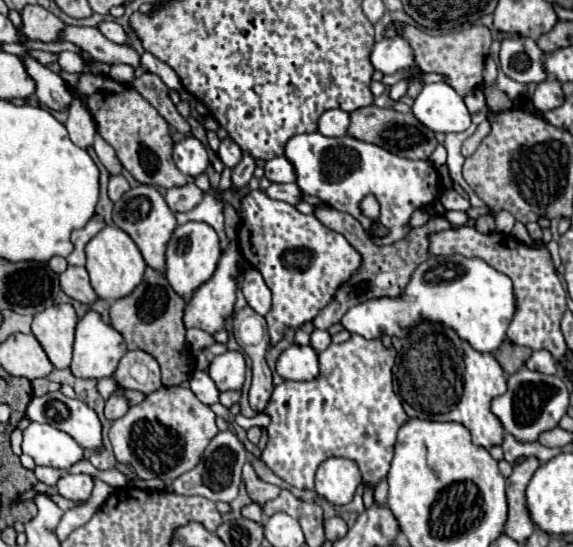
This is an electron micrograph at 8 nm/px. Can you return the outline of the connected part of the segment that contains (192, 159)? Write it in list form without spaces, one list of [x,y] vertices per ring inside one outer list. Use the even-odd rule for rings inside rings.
[[[192,136],[192,138],[180,140],[174,146],[174,162],[182,174],[196,178],[208,168],[208,154],[202,142]]]

